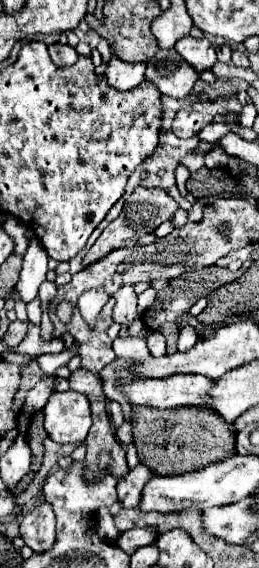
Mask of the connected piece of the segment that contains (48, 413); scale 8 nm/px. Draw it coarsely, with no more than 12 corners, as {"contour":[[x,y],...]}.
{"contour":[[53,392],[43,414],[49,438],[81,444],[91,426],[81,392]]}

